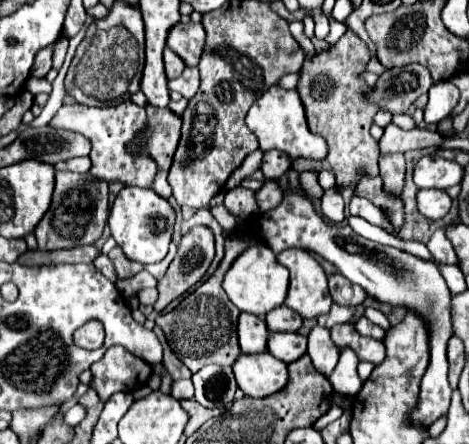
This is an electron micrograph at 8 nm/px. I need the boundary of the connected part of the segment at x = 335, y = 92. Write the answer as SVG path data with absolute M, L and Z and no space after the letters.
M347 29L347 33L333 47L315 55L313 61L305 61L297 91L305 105L309 131L321 135L327 141L329 153L323 161L295 161L295 171L301 173L327 169L335 175L339 187L351 187L357 185L363 177L379 175L379 147L369 133L377 107L363 101L361 93L365 93L369 85L359 79L359 73L365 71L369 59L369 47L365 47L365 43L361 43L361 39L357 39L357 35Z

